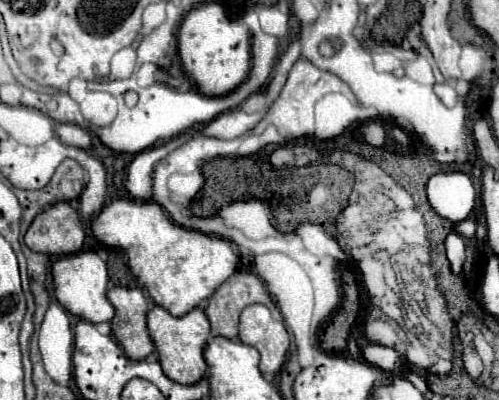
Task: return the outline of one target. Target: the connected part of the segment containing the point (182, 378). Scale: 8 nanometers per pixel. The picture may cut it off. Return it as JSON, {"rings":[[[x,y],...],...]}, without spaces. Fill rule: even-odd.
{"rings":[[[153,306],[147,312],[147,328],[159,352],[159,362],[161,362],[165,376],[181,384],[193,384],[205,376],[207,364],[203,358],[203,350],[207,346],[207,340],[211,338],[211,324],[201,308],[193,308],[185,316],[173,318],[165,308]]]}

